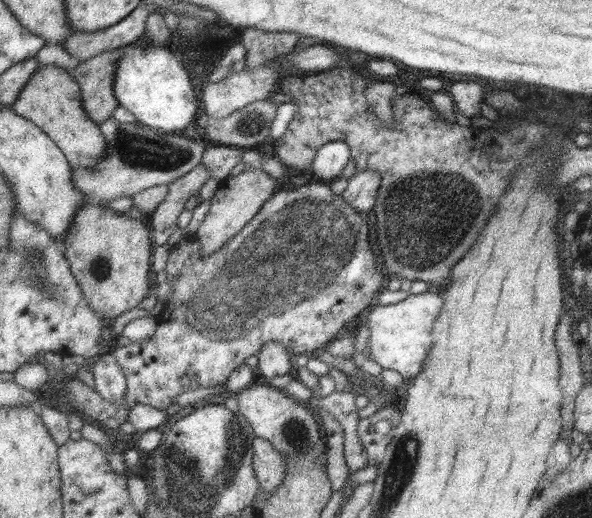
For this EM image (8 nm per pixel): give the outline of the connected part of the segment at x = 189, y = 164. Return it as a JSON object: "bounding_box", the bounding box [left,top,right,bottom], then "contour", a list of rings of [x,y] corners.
{"bounding_box":[70,119,210,202],"contour":[[[107,119],[97,125],[105,143],[104,155],[90,167],[71,166],[70,182],[86,202],[110,201],[117,197],[133,196],[144,189],[170,184],[199,165],[201,153],[210,143],[174,141],[174,135],[140,123],[118,123]]]}

